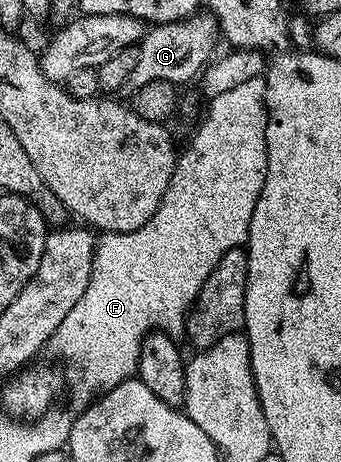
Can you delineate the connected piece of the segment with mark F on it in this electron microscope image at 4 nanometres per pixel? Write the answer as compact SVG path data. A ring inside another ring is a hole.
M264 77L238 84L231 88L231 92L212 98L208 105L209 111L198 124L189 147L180 151L177 167L155 216L135 232L106 233L98 241L87 292L83 292L79 304L67 312L63 324L59 324L49 337L48 353L65 361L63 378L67 390L69 386L73 393L74 411L84 410L95 396L114 390L119 383L128 382L136 375L139 352L146 336L154 332L184 335L185 317L196 302L207 276L215 272L215 264L219 264L229 250L244 247L249 241L251 216L267 176L269 113L265 110Z

